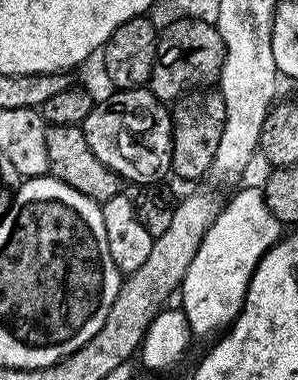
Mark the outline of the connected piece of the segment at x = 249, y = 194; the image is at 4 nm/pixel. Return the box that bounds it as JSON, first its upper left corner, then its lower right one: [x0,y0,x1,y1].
[180,187,282,337]

